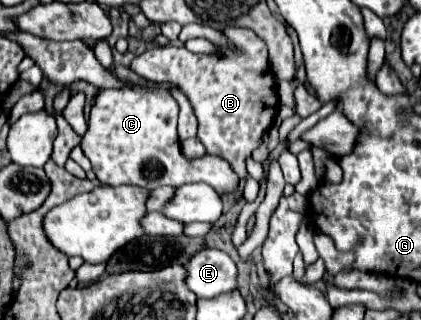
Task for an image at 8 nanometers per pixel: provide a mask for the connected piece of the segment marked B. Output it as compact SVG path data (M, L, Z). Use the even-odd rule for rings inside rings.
M228 26L224 34L232 44L238 46L236 52L220 48L224 58L214 54L192 54L184 46L166 44L136 56L130 68L154 84L170 82L172 86L182 88L198 116L198 140L204 144L206 152L228 160L232 170L240 178L246 178L246 158L260 144L262 134L272 126L280 100L276 82L266 72L268 48L256 36L256 32L250 28Z

